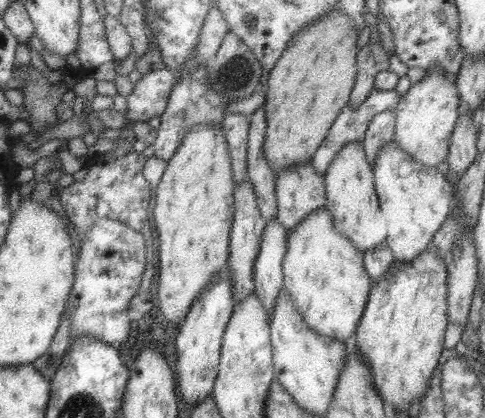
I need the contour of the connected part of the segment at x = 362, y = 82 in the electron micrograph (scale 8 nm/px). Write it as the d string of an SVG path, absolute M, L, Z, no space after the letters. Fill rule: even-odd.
M381 42L366 44L357 55L357 78L351 91L349 103L358 105L374 89L375 75L388 70L390 56Z

